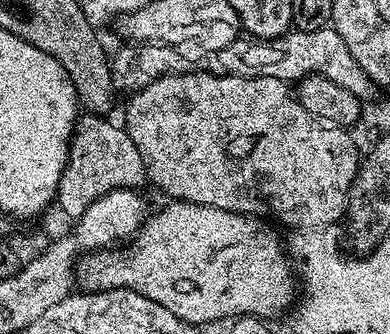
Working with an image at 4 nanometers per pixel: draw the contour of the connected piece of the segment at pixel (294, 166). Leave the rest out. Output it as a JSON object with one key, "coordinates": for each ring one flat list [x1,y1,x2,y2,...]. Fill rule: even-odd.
{"coordinates":[[184,70,161,76,149,85,134,91,128,98,130,100,129,105,125,108,123,127,128,132,131,142,135,142,135,150,139,150,139,158,143,158,148,183,162,188,169,198,186,200,203,206,215,206,219,210,242,212,245,216,268,218,278,225,286,224,289,228,297,228,293,230,325,230,333,226,329,224,335,223,336,220,340,221,344,217,351,182,359,167,357,144,349,137,350,133,346,129,315,120,307,110,303,110,294,89,279,78,216,76,216,74,204,70,198,70,198,72]]}

